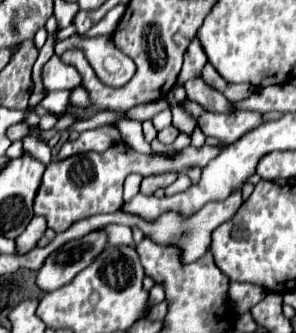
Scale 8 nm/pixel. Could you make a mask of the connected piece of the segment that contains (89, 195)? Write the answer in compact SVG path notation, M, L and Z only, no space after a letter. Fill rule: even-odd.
M120 142L108 148L106 152L84 152L84 154L70 156L68 160L62 160L62 162L54 160L46 166L42 186L34 200L34 212L36 216L44 216L48 222L48 228L52 228L58 234L58 232L68 230L74 222L82 218L120 210L124 204L122 184L128 174L138 172L144 176L152 176L160 172L182 172L190 166L204 168L208 160L216 158L218 154L220 154L220 148L214 148L214 146L202 146L200 150L188 146L182 152L172 154L172 156L160 156L160 154L144 156L132 150L128 144Z

